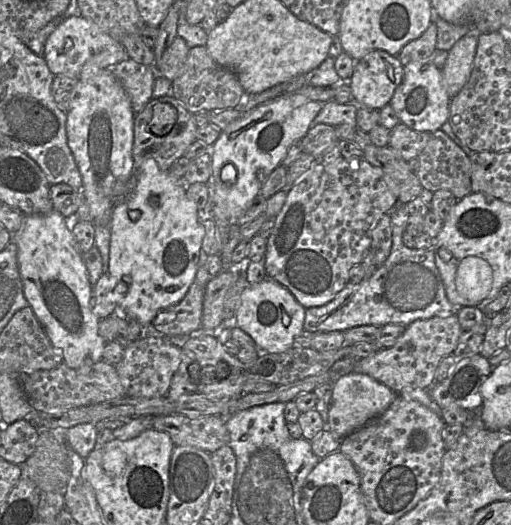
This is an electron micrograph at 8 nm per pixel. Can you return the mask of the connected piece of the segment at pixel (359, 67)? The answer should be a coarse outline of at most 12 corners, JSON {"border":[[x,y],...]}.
{"border":[[374,50],[355,61],[356,103],[380,110],[403,79],[397,56]]}

